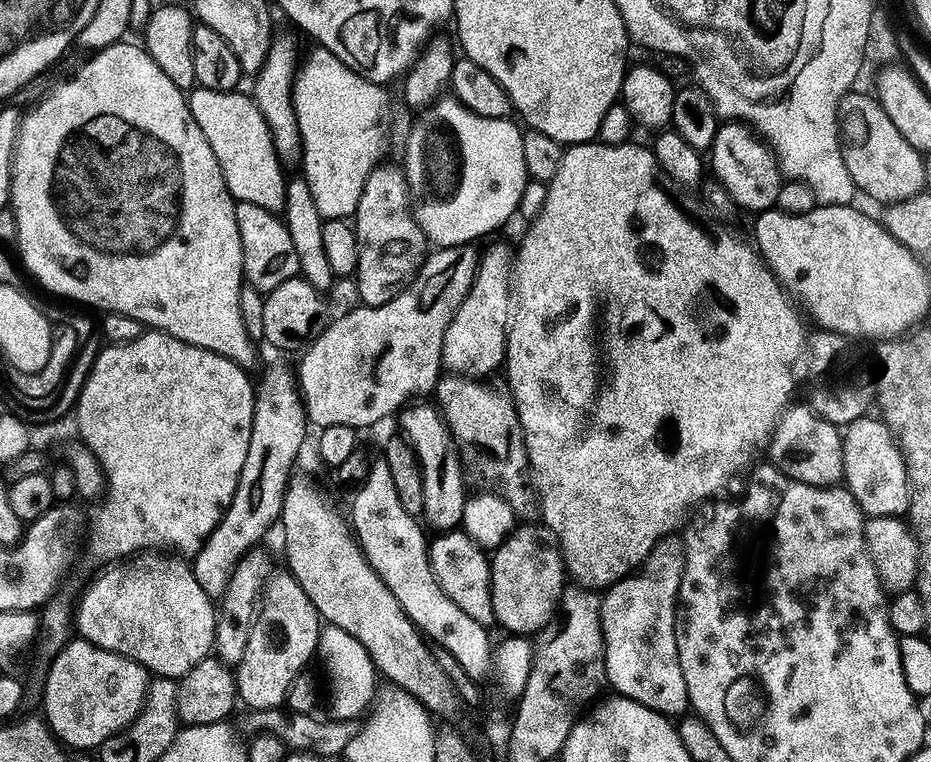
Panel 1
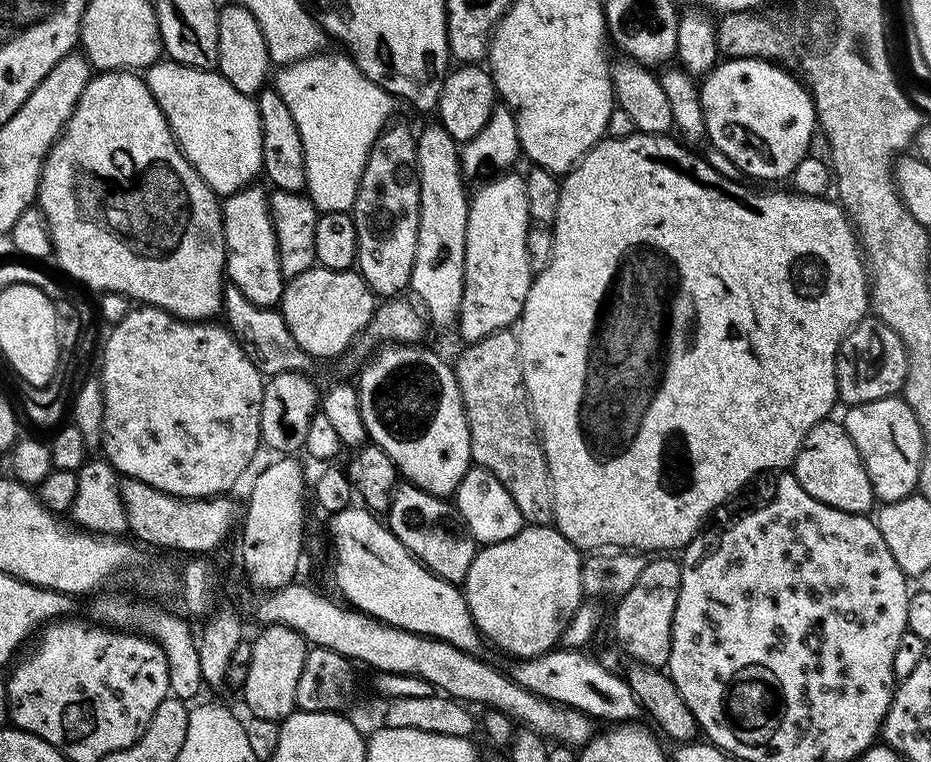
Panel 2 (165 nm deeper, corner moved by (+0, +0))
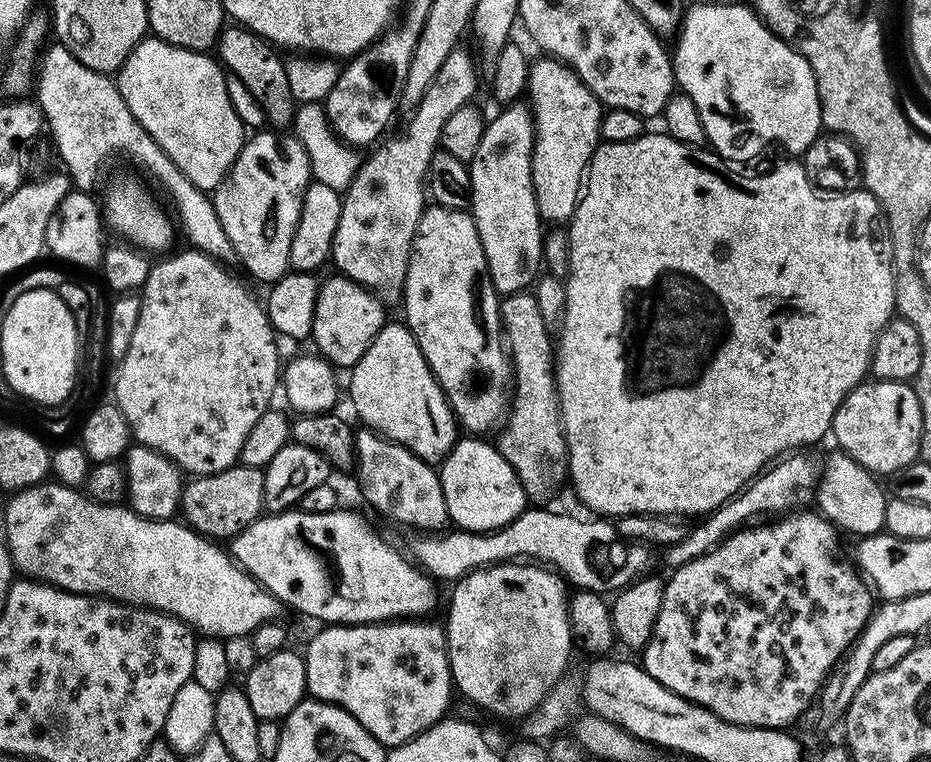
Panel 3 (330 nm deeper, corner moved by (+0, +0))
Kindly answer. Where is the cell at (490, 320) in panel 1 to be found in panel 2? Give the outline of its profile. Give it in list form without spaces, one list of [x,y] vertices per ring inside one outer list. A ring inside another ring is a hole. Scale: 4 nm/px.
[[[516,170],[496,174],[476,196],[471,197],[466,222],[464,293],[460,303],[458,329],[464,342],[482,340],[519,321],[534,273],[526,258],[526,238],[530,227],[524,176]]]

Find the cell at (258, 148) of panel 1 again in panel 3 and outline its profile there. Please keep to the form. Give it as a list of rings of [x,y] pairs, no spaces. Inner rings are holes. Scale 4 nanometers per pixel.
[[[145,38],[114,76],[130,114],[154,142],[200,189],[212,192],[237,160],[246,129],[230,103],[228,78],[217,59],[202,52]]]

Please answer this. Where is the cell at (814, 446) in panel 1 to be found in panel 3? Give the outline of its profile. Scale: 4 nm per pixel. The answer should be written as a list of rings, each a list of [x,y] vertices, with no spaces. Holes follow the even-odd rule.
[[[836,450],[829,460],[825,459],[820,473],[820,482],[816,486],[815,503],[818,505],[818,511],[826,520],[832,521],[837,529],[853,532],[853,537],[875,536],[877,532],[884,528],[884,519],[886,518],[886,506],[888,500],[884,492],[880,489],[880,484],[873,473],[867,472],[862,465],[854,458],[850,458],[843,450]]]

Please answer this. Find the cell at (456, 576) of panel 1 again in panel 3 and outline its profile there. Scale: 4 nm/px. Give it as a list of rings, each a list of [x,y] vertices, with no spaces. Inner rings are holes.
[[[369,428],[356,432],[358,480],[363,498],[380,514],[416,528],[418,532],[440,532],[449,523],[439,471],[404,446],[387,440]]]

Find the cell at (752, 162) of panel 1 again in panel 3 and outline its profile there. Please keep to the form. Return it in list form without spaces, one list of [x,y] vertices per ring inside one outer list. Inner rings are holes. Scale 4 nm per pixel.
[[[718,2],[716,4],[696,4],[685,11],[681,23],[681,29],[675,39],[676,52],[671,53],[672,71],[676,74],[676,83],[694,102],[705,130],[707,143],[720,158],[726,162],[746,162],[757,158],[760,150],[772,142],[782,144],[792,156],[802,156],[817,137],[821,135],[823,124],[821,122],[821,104],[817,92],[817,80],[814,78],[810,64],[796,48],[792,48],[785,40],[778,38],[760,19],[755,11],[744,3]]]

